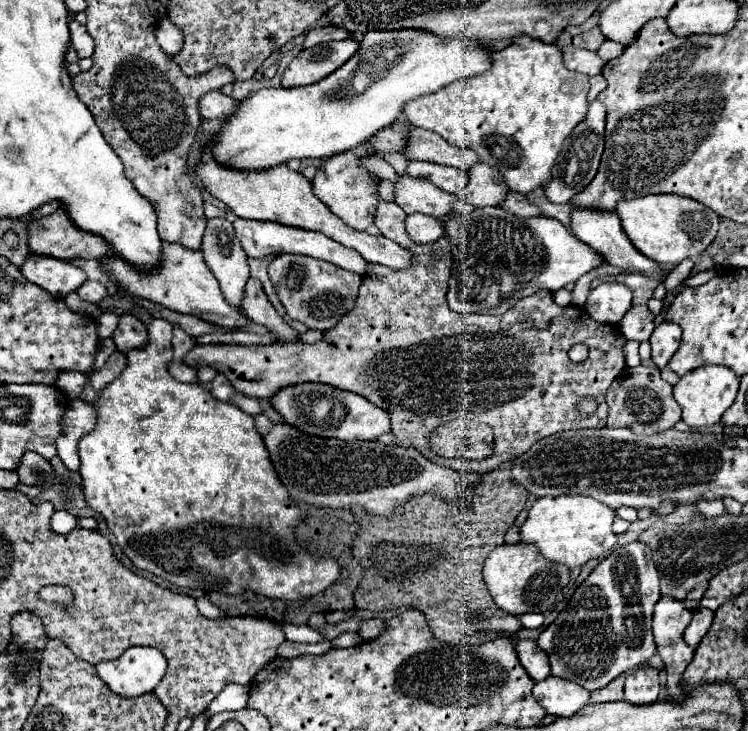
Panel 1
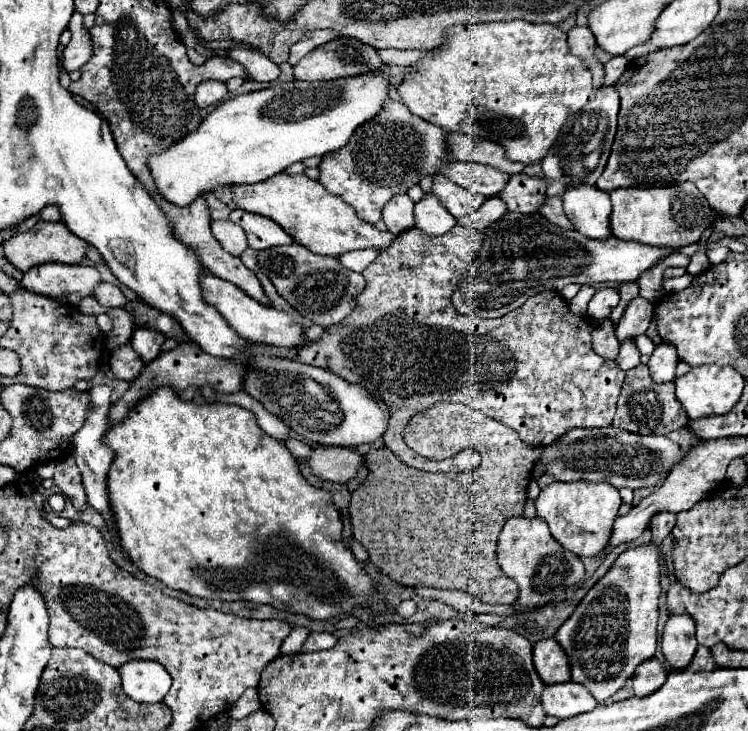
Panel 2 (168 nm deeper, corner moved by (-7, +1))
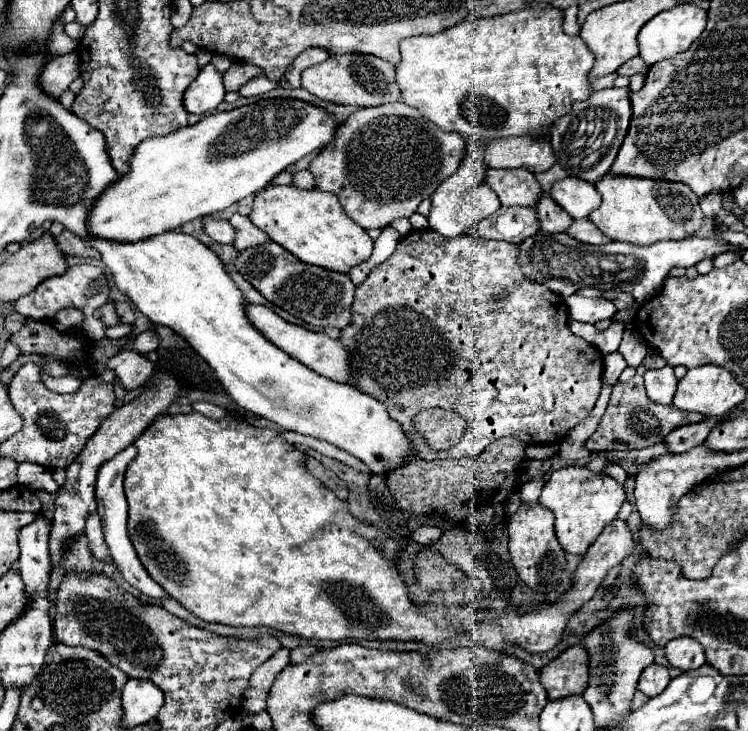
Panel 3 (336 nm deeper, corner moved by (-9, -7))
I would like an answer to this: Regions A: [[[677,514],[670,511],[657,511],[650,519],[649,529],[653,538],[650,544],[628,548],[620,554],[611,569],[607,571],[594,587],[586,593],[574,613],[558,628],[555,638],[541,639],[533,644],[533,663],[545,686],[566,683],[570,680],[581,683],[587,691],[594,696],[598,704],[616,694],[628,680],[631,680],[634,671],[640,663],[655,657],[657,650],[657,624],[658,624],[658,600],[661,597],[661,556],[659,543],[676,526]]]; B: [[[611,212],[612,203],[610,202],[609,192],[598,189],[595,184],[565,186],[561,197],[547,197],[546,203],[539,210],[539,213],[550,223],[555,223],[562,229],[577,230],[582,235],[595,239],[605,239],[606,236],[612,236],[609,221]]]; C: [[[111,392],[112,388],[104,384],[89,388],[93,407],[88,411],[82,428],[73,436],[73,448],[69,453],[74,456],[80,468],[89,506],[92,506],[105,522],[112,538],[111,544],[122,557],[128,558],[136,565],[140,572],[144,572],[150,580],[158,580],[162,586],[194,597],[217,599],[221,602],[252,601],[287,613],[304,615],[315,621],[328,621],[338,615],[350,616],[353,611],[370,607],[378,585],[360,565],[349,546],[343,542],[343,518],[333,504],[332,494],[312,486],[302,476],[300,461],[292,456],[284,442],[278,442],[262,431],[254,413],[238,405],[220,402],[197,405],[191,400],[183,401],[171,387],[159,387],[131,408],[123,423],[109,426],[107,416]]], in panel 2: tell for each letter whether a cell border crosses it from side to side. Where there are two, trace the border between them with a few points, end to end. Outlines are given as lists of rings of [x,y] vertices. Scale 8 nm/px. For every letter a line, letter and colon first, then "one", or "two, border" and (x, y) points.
A: two, border (555, 638), (568, 659), (571, 679)
B: two, border (561, 197), (565, 215), (574, 225), (575, 229)
C: two, border (109, 426), (103, 441), (114, 452), (114, 458), (106, 483), (114, 525), (127, 557)

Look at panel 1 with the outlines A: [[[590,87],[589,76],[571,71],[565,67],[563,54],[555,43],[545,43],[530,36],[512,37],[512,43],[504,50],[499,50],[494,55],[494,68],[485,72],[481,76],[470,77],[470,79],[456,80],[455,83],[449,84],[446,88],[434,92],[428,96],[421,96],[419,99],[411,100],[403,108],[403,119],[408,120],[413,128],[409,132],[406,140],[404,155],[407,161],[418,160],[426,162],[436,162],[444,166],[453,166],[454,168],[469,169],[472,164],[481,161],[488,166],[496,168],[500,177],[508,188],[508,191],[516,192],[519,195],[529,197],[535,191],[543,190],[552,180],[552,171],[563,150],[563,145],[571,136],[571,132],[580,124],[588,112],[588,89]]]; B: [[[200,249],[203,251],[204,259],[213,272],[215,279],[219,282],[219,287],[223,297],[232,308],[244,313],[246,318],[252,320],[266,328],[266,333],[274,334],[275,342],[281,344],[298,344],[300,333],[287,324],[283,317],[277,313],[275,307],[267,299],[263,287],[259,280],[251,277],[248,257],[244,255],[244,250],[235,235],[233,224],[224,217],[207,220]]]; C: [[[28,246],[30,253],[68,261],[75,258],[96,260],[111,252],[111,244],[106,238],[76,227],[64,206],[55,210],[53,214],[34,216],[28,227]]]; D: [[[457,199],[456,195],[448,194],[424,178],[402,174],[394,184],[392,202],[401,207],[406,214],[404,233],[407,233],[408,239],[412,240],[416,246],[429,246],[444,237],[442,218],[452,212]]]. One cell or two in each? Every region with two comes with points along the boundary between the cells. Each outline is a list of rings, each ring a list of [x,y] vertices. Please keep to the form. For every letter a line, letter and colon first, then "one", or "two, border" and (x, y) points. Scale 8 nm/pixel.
A: two, border (413, 127), (433, 131), (449, 143), (467, 147), (475, 153), (479, 160)
B: two, border (251, 277), (245, 285), (245, 300), (242, 304), (243, 312)
C: one
D: two, border (406, 215), (418, 212), (441, 219)

